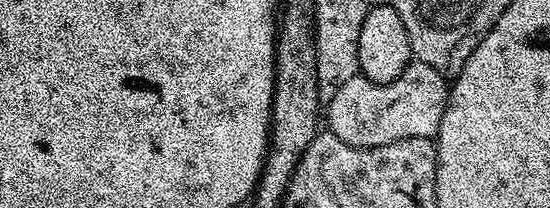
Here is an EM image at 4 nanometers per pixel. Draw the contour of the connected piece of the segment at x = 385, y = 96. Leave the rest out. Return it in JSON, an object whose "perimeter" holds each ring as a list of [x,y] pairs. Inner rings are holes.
{"perimeter":[[[412,62],[396,78],[387,84],[374,84],[368,78],[356,75],[349,82],[344,82],[340,90],[332,97],[324,108],[324,120],[328,130],[340,142],[348,142],[348,146],[357,148],[379,148],[388,142],[407,140],[408,138],[434,138],[438,135],[440,118],[444,118],[446,99],[450,96],[447,77],[442,76],[432,66]]]}

